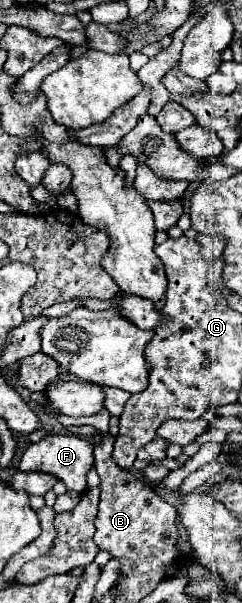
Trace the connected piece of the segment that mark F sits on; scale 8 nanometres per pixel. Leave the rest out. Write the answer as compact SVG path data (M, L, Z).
M52 434L36 444L32 444L22 460L20 460L20 470L40 470L40 472L48 472L48 474L54 474L56 478L60 478L68 490L74 490L74 492L84 492L86 490L86 472L92 468L94 464L94 456L92 456L92 446L78 438L78 436L60 436L60 434Z

